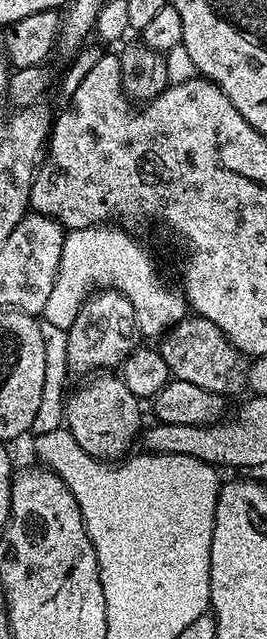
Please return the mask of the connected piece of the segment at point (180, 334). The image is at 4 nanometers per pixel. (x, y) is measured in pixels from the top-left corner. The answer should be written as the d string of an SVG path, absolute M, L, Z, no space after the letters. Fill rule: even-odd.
M187 314L161 337L160 351L173 379L192 382L195 386L204 386L204 390L223 394L231 394L238 387L243 387L243 357L233 342L208 322L208 318Z

